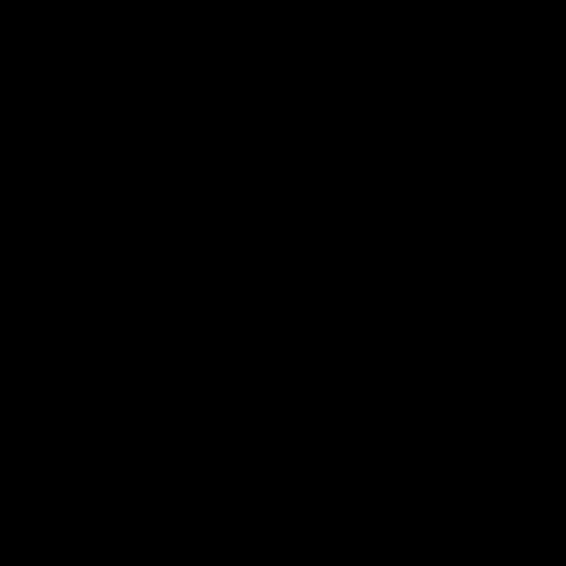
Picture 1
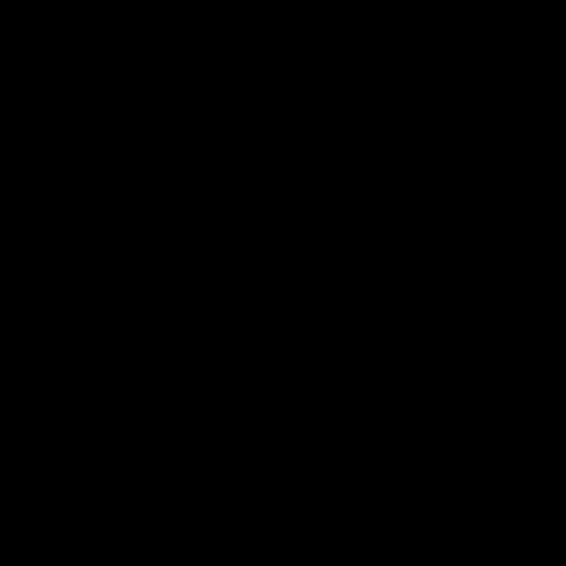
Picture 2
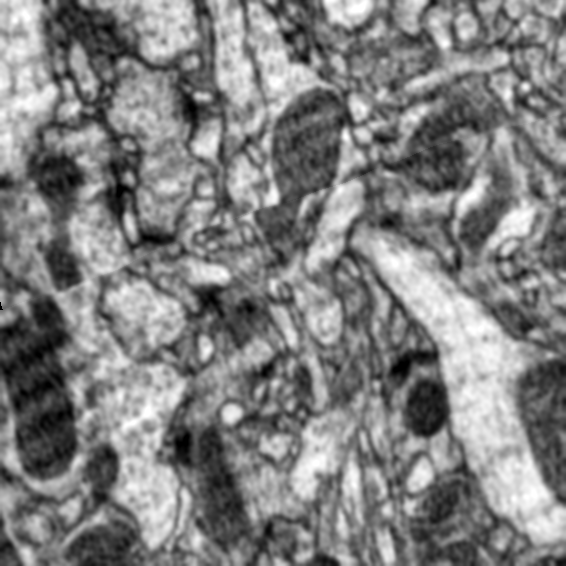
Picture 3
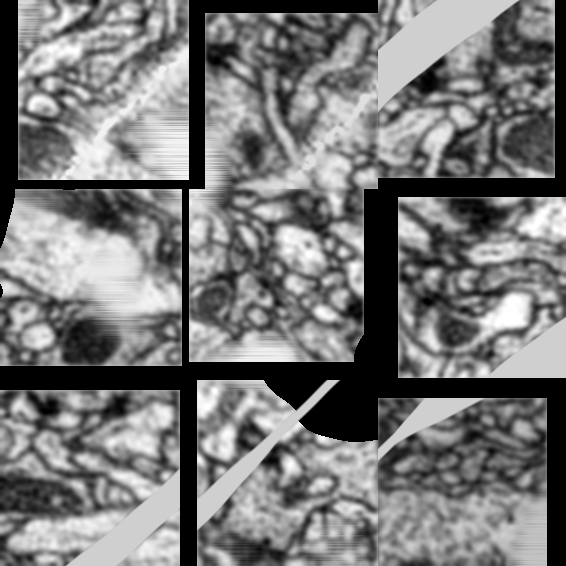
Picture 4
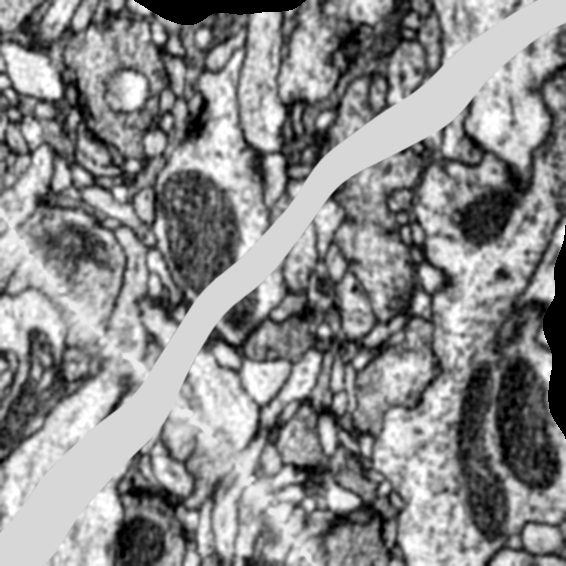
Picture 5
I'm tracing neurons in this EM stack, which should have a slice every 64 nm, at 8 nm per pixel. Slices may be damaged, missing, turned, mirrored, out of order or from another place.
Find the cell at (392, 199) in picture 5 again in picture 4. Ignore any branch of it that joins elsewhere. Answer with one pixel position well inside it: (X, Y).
(214, 298)

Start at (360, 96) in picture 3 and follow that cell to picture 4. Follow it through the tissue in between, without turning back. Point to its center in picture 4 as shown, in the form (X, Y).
(44, 105)

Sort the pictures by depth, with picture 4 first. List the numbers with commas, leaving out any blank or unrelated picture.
4, 5, 3

